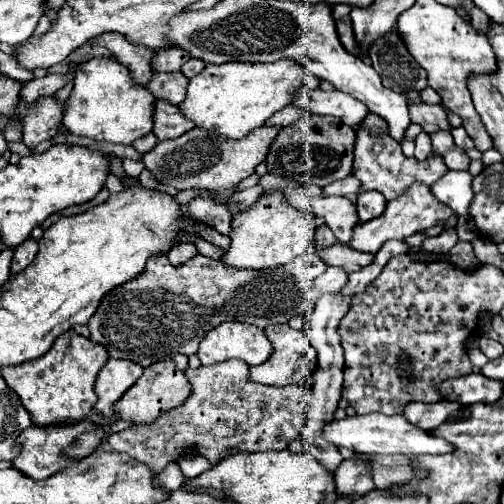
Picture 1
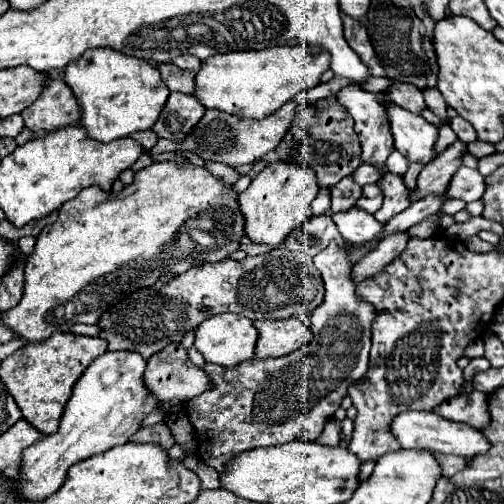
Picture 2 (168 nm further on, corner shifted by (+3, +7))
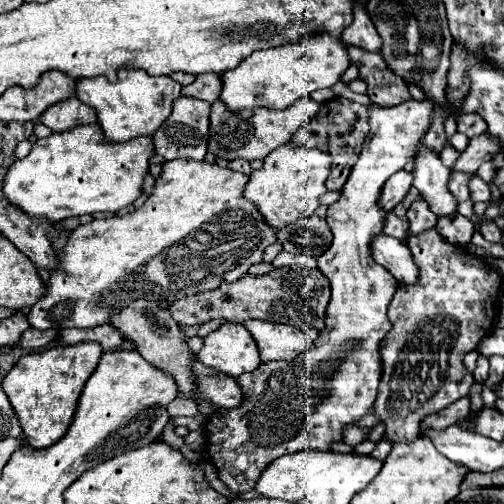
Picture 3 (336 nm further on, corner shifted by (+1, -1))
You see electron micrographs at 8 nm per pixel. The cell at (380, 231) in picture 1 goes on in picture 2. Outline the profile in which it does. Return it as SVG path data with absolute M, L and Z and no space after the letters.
M463 142L451 144L443 154L435 156L419 174L415 190L409 190L411 202L417 202L429 194L445 194L451 176L457 172L461 166L461 154L467 150Z

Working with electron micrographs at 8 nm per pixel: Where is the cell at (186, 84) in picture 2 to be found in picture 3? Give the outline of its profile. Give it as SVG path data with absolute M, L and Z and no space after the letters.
M197 74L195 82L187 88L183 88L183 94L189 94L193 98L205 100L205 102L215 102L221 92L221 76L219 74Z

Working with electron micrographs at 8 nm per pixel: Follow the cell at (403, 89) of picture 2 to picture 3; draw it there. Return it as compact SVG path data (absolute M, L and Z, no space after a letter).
M349 46L349 56L351 56L351 62L357 60L359 78L367 84L367 96L371 98L373 104L391 108L411 98L407 84L403 82L401 76L395 76L395 72L391 72L383 56L365 52L355 46Z

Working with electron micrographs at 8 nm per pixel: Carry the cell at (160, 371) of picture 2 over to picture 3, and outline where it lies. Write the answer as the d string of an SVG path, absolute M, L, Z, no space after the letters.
M193 364L193 376L197 382L197 392L201 398L213 402L219 408L237 408L243 402L243 392L233 376L223 376L223 372L215 372L205 364Z

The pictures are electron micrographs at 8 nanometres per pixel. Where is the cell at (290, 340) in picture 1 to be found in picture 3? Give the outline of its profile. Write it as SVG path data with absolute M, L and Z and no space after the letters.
M247 320L243 322L243 326L255 338L263 362L291 360L311 346L305 332L295 326L273 324L265 320Z

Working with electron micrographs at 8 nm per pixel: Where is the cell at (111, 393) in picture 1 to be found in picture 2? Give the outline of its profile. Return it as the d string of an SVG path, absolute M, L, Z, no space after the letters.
M105 352L83 372L65 406L59 430L23 452L19 490L27 500L45 500L65 482L67 468L93 454L129 442L141 420L157 408L157 398L143 384L147 362L137 352Z

